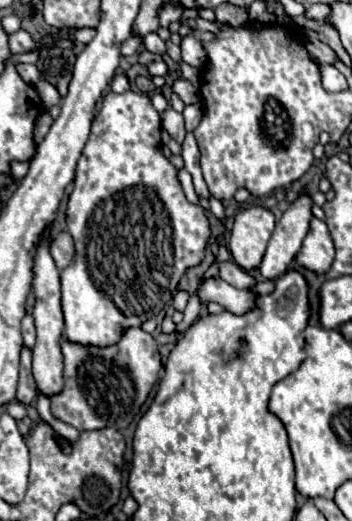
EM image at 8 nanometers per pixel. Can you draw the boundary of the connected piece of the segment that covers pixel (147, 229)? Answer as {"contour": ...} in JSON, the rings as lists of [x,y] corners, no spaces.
{"contour":[[[109,92],[93,120],[91,136],[77,162],[73,192],[67,202],[67,228],[75,240],[75,258],[61,270],[61,306],[65,314],[65,336],[73,344],[107,346],[117,344],[131,326],[159,314],[173,298],[177,282],[189,266],[205,258],[209,244],[209,222],[201,206],[191,204],[177,178],[177,168],[161,150],[161,118],[145,92]]]}

